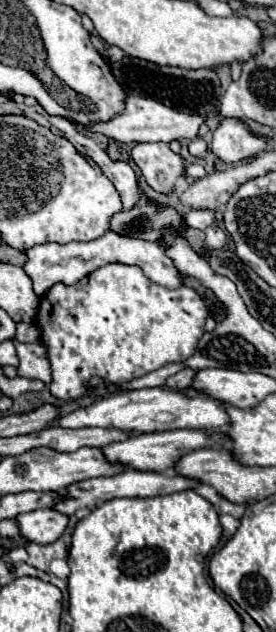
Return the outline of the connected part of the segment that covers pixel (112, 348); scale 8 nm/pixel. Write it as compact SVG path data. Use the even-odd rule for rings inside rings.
M109 264L109 266L101 266L99 270L95 270L93 274L85 276L81 282L73 284L73 286L53 286L53 290L49 290L49 294L45 298L41 298L39 304L39 312L37 312L37 326L41 328L41 340L47 346L47 354L51 360L51 368L53 368L53 382L51 382L51 394L59 400L75 400L81 396L81 386L91 378L91 376L99 376L105 380L111 380L115 384L123 384L129 382L133 378L141 378L153 370L159 370L161 366L165 366L167 362L183 362L185 358L189 358L189 354L195 352L197 342L201 338L201 334L205 332L205 318L207 318L207 308L201 300L201 296L191 290L191 288L165 288L159 286L155 282L151 282L139 266L121 266L121 264Z

